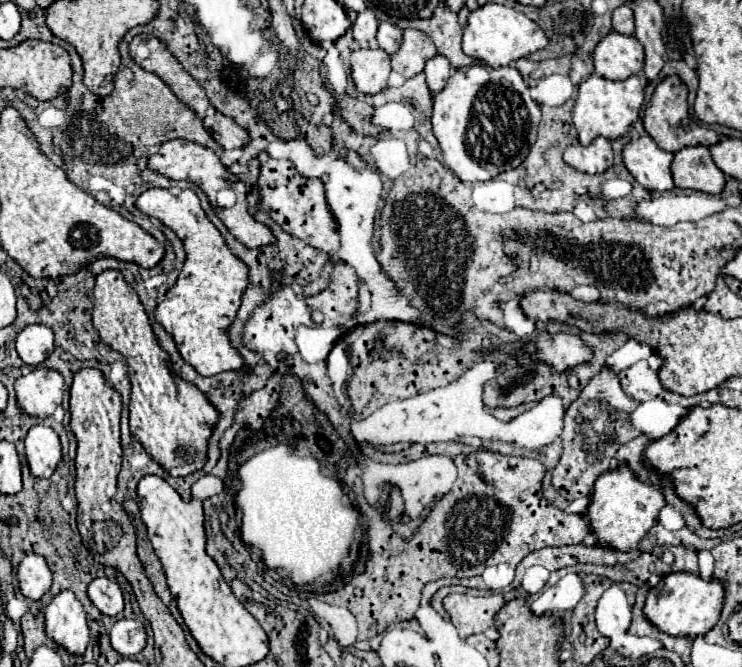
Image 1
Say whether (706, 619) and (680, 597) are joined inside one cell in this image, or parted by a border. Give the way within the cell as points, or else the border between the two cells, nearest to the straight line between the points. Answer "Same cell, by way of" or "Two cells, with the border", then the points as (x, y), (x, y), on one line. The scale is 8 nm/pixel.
Same cell, by way of (692, 610)

